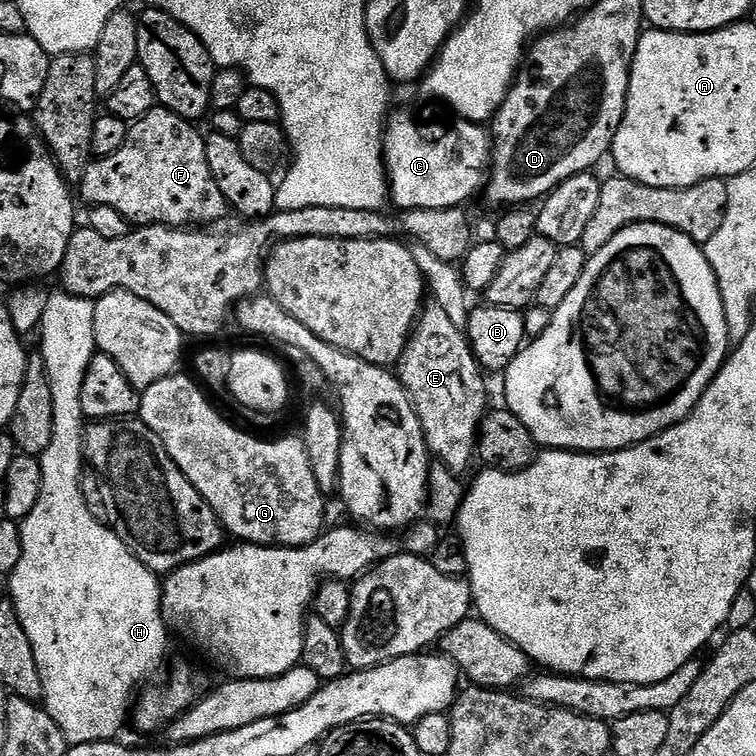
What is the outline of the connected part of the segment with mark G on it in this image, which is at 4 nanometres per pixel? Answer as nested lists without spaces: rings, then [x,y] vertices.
[[[180,375],[162,378],[141,391],[139,419],[162,438],[178,470],[202,494],[225,529],[245,544],[278,548],[303,548],[317,540],[326,528],[326,496],[310,470],[303,439],[259,440],[235,428],[216,413],[205,389],[191,375]]]

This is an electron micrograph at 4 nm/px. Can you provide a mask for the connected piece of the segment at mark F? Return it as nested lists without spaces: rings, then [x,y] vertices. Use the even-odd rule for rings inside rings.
[[[152,108],[150,114],[129,127],[122,150],[93,159],[89,164],[78,185],[78,192],[84,195],[85,205],[114,206],[114,210],[125,216],[132,226],[164,224],[167,228],[186,228],[212,226],[223,221],[223,216],[229,215],[230,209],[222,190],[218,190],[218,182],[214,182],[214,174],[210,174],[210,162],[206,162],[205,137],[202,132],[200,136],[196,128],[199,127],[193,121],[183,120],[168,108]]]

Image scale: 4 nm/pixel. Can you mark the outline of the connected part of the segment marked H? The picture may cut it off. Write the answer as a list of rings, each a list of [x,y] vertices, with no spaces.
[[[57,290],[51,293],[39,324],[38,355],[46,362],[46,374],[50,378],[54,434],[50,438],[50,446],[46,446],[44,453],[38,457],[42,466],[42,494],[38,494],[34,510],[30,510],[26,519],[19,521],[22,558],[10,577],[10,599],[22,622],[22,630],[26,630],[26,638],[30,638],[34,662],[38,662],[38,674],[42,674],[42,706],[50,718],[58,722],[69,745],[116,740],[119,737],[124,724],[126,728],[129,723],[130,709],[138,689],[148,682],[143,680],[150,679],[168,656],[170,633],[169,625],[164,623],[164,612],[160,609],[161,577],[151,572],[133,549],[131,552],[124,545],[123,535],[120,537],[112,532],[116,530],[109,525],[98,522],[98,518],[86,510],[86,498],[82,498],[80,479],[86,471],[82,382],[86,379],[90,358],[98,351],[94,334],[95,313],[93,301]]]

